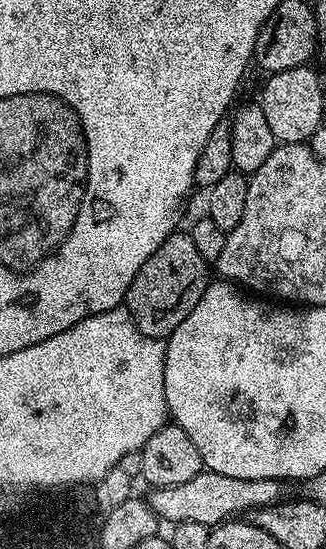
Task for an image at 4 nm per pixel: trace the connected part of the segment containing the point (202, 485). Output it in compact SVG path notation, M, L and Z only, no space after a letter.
M202 469L187 484L158 486L150 489L147 501L154 514L162 523L186 522L195 520L195 524L207 527L220 526L221 523L248 515L251 510L264 506L273 506L286 497L286 483L279 478L267 480L239 480L239 476L223 476L214 470Z

